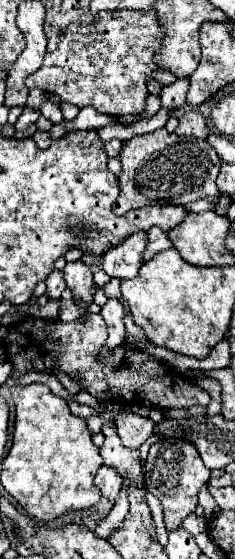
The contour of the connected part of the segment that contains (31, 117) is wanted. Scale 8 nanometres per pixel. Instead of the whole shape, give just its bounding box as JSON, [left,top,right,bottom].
[16,107,40,131]

